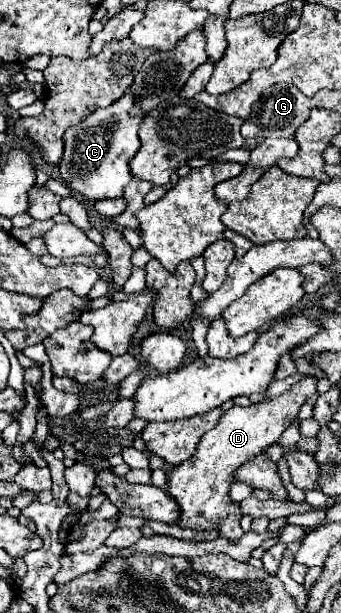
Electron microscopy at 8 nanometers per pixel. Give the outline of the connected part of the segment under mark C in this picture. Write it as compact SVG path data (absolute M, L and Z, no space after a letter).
M127 91L119 101L111 103L109 107L95 109L85 121L67 129L63 135L65 153L59 163L59 171L63 181L89 201L97 199L111 199L121 197L123 187L131 181L131 169L127 161L135 157L139 151L139 125L143 117L131 117L131 105L135 105L135 97Z

